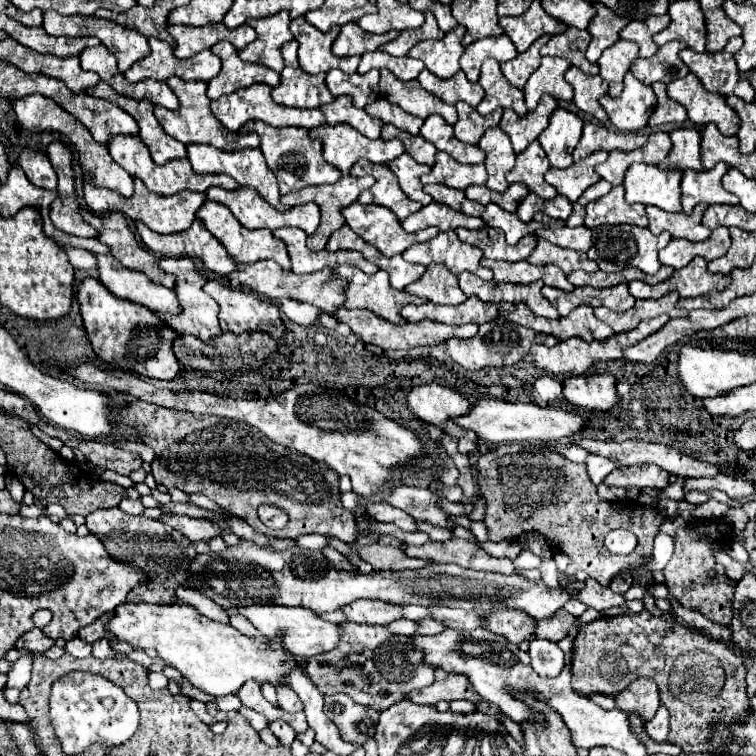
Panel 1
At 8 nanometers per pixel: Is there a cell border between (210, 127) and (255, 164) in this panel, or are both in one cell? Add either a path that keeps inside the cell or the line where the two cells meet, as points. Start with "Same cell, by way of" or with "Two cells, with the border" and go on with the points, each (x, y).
Two cells, with the border (186, 145), (191, 143), (211, 144), (225, 151), (259, 147)

